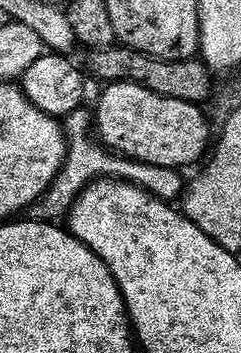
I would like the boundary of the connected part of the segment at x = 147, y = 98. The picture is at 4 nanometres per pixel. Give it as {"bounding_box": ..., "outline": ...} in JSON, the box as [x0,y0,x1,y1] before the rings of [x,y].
{"bounding_box":[92,83,212,169],"outline":[[[107,83],[101,89],[103,91],[98,99],[98,108],[93,108],[92,114],[97,138],[107,151],[120,155],[123,159],[134,159],[138,163],[175,169],[187,169],[186,167],[192,166],[193,163],[203,162],[211,146],[212,135],[210,139],[210,123],[206,120],[206,115],[202,112],[203,108],[199,104],[164,97],[160,93],[152,93],[152,89],[135,83]]]}

